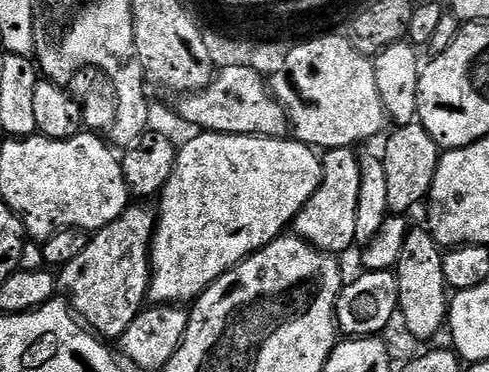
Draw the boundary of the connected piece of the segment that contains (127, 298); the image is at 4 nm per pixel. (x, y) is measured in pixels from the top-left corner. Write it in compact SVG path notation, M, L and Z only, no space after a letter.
M131 205L126 208L112 225L104 225L104 229L91 234L88 245L75 257L68 261L66 266L57 272L59 292L68 300L75 316L89 330L97 333L103 340L121 340L124 329L136 321L136 317L147 306L150 294L150 277L152 268L150 265L150 244L154 242L156 228L156 215L146 205Z

